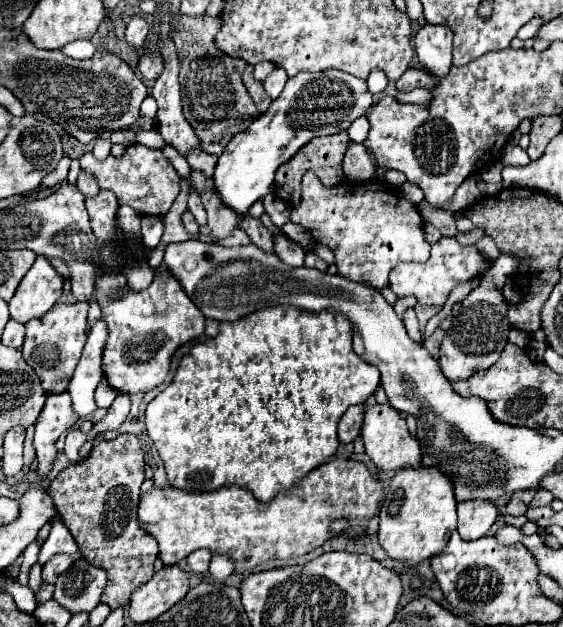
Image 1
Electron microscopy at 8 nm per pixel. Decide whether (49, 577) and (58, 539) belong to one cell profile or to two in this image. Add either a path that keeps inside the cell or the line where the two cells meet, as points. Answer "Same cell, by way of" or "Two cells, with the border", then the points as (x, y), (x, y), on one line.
Two cells, with the border (42, 565), (45, 565), (47, 562), (49, 562), (49, 560), (53, 558), (53, 556), (58, 555), (70, 556), (71, 558), (73, 558), (74, 561)

